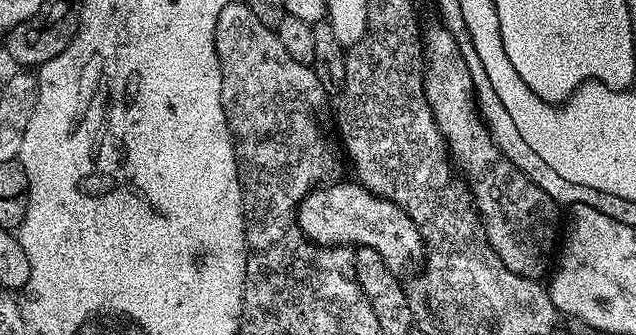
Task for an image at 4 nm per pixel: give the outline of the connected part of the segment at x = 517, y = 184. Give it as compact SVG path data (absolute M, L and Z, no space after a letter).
M436 20L430 27L425 27L424 69L426 95L428 104L432 108L432 116L437 120L440 132L446 137L446 144L455 167L461 171L470 187L470 193L474 196L474 207L482 218L482 226L486 230L492 248L512 272L525 278L541 279L543 277L541 274L546 269L548 269L547 271L551 269L550 257L553 254L555 257L556 243L560 238L559 203L555 199L549 198L525 172L516 168L516 164L512 164L512 160L508 160L508 156L504 156L502 149L495 144L494 137L486 127L478 107L478 82L469 66L467 57L465 57L461 38L457 37L454 29L448 28L448 24L443 20Z

